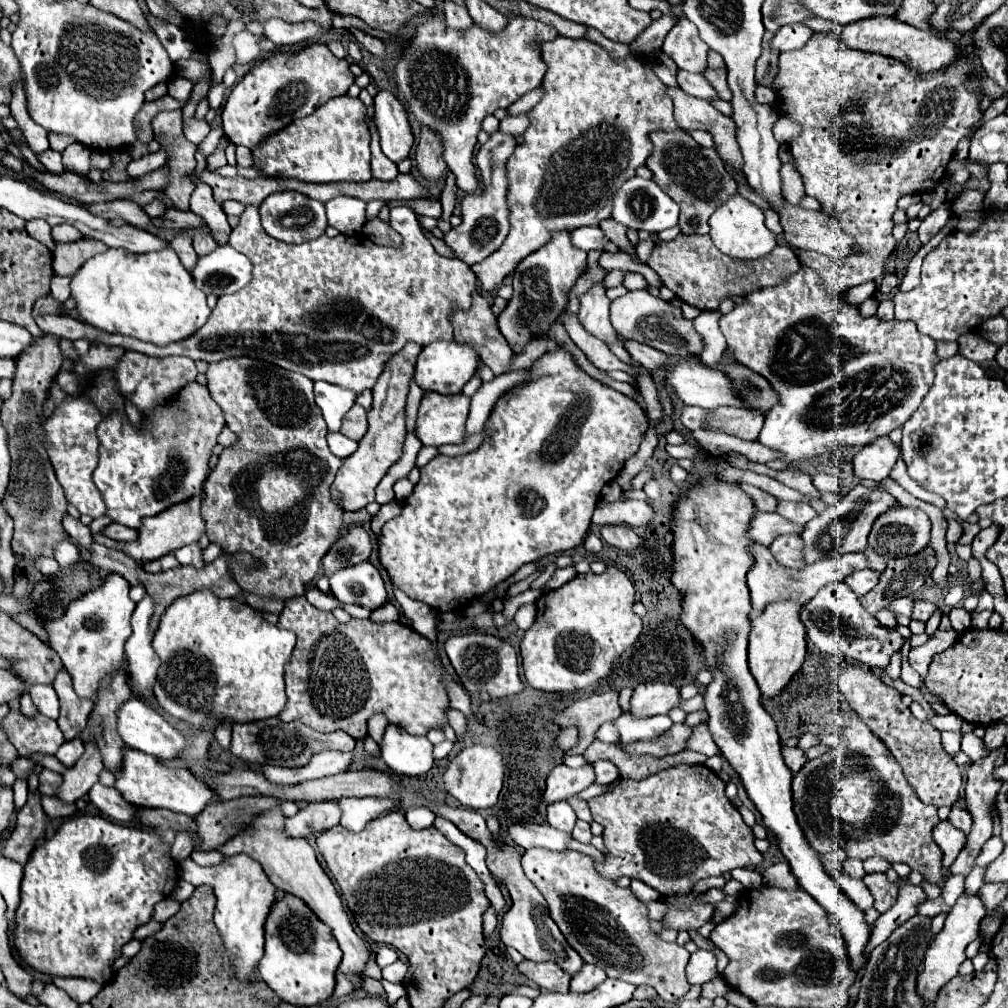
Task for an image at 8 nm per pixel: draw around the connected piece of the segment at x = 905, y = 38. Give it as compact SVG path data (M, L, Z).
M872 16L872 18L864 18L858 22L850 22L846 26L838 26L836 30L842 38L842 42L846 42L846 46L850 48L858 48L858 50L868 50L868 52L880 52L884 56L892 56L898 58L902 62L906 62L908 66L914 66L914 70L918 72L934 72L940 70L944 66L948 66L956 54L958 48L948 42L942 40L930 32L918 30L916 26L904 24L894 16Z

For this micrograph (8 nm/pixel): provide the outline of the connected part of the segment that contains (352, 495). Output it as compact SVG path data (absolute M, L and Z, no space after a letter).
M408 342L398 354L394 354L386 366L384 372L380 374L372 394L372 408L368 410L368 432L360 440L358 450L344 458L336 480L330 486L330 494L344 510L360 510L366 504L374 502L374 488L382 480L382 476L388 472L388 468L400 460L402 448L404 448L404 438L406 438L406 394L408 394L408 384L414 376L414 366L416 358L420 354L420 346L416 342Z

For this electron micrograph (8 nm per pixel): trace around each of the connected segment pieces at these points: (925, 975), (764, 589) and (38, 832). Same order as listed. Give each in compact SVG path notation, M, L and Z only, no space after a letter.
M960 896L956 900L956 904L952 906L950 914L946 916L944 928L940 930L940 934L934 938L934 942L928 946L926 956L924 956L924 972L918 974L918 994L922 996L922 1000L926 1004L932 1004L936 1000L938 990L958 974L958 966L966 960L964 950L966 946L978 938L978 922L986 916L984 906L980 902L978 896Z
M752 544L750 546L750 554L752 554L752 560L754 562L752 562L750 570L748 570L748 590L750 590L750 598L752 598L754 612L760 612L762 608L766 608L766 604L776 602L776 600L798 600L798 602L806 604L810 598L814 598L814 594L822 586L828 586L830 582L844 580L854 570L870 568L868 556L864 552L840 554L838 558L822 558L822 560L806 566L806 570L802 570L802 572L794 572L794 570L788 570L784 566L778 566L778 562L774 560L774 556L770 554L770 550L766 546Z
M40 792L28 794L28 802L18 812L16 828L12 830L10 838L4 844L2 856L8 860L14 860L18 864L26 864L32 848L36 846L36 840L44 836L48 816L44 814L40 806Z

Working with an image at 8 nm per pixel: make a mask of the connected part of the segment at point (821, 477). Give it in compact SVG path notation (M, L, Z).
M820 472L820 474L816 474L814 478L812 478L812 482L814 482L814 486L820 490L820 492L834 492L834 494L840 494L840 490L842 490L842 486L840 486L840 482L838 482L838 478L836 476L832 476L832 474L826 474L826 472Z

